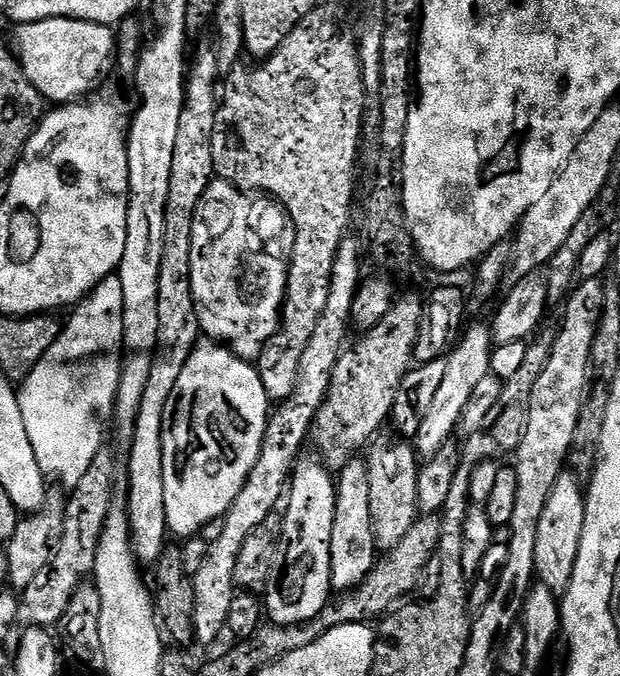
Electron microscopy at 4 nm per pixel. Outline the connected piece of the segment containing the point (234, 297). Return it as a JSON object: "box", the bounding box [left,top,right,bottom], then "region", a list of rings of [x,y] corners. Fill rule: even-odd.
{"box":[190,179,296,362],"region":[[[213,179],[202,194],[198,210],[194,214],[194,234],[190,250],[190,274],[196,313],[200,331],[209,340],[229,348],[236,356],[249,362],[259,361],[262,350],[270,338],[280,331],[280,314],[284,310],[284,295],[288,285],[288,262],[296,231],[283,206],[263,195],[252,195],[227,184],[222,179]]]}

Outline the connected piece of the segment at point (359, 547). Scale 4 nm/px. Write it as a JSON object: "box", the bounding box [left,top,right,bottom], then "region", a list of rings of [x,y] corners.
{"box":[330,458,378,594],"region":[[[353,458],[336,480],[334,530],[330,534],[330,582],[336,594],[353,592],[367,578],[378,559],[374,526],[370,522],[370,478],[363,459]]]}

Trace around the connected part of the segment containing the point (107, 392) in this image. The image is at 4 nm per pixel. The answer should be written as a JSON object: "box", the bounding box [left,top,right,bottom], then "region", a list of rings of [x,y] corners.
{"box":[18,274,124,489],"region":[[[113,274],[107,276],[96,288],[92,289],[79,304],[75,305],[72,317],[61,327],[60,336],[54,342],[54,346],[50,346],[50,350],[46,350],[46,354],[40,359],[39,367],[43,368],[85,368],[88,372],[43,372],[37,370],[25,378],[18,388],[18,406],[22,408],[22,422],[26,422],[26,434],[30,434],[30,446],[34,446],[34,458],[38,458],[38,466],[44,471],[45,477],[61,480],[65,484],[65,489],[72,489],[78,482],[78,478],[82,478],[82,474],[86,474],[86,466],[90,466],[90,462],[94,462],[94,454],[98,454],[98,450],[105,443],[104,427],[109,427],[110,421],[114,416],[116,407],[116,391],[118,390],[118,382],[120,381],[120,373],[117,371],[122,363],[122,353],[124,350],[124,327],[122,326],[122,282],[119,275]]]}

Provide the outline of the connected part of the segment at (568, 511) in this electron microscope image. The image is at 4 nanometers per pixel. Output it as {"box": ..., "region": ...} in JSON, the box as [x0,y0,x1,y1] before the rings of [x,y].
{"box":[534,470,586,594],"region":[[[572,470],[560,475],[558,482],[554,482],[554,490],[550,490],[546,510],[542,510],[542,519],[538,522],[538,539],[534,550],[536,580],[557,594],[564,593],[570,586],[570,578],[574,578],[574,562],[578,562],[578,546],[582,542],[586,492],[582,484],[580,488],[579,479],[581,477]]]}

